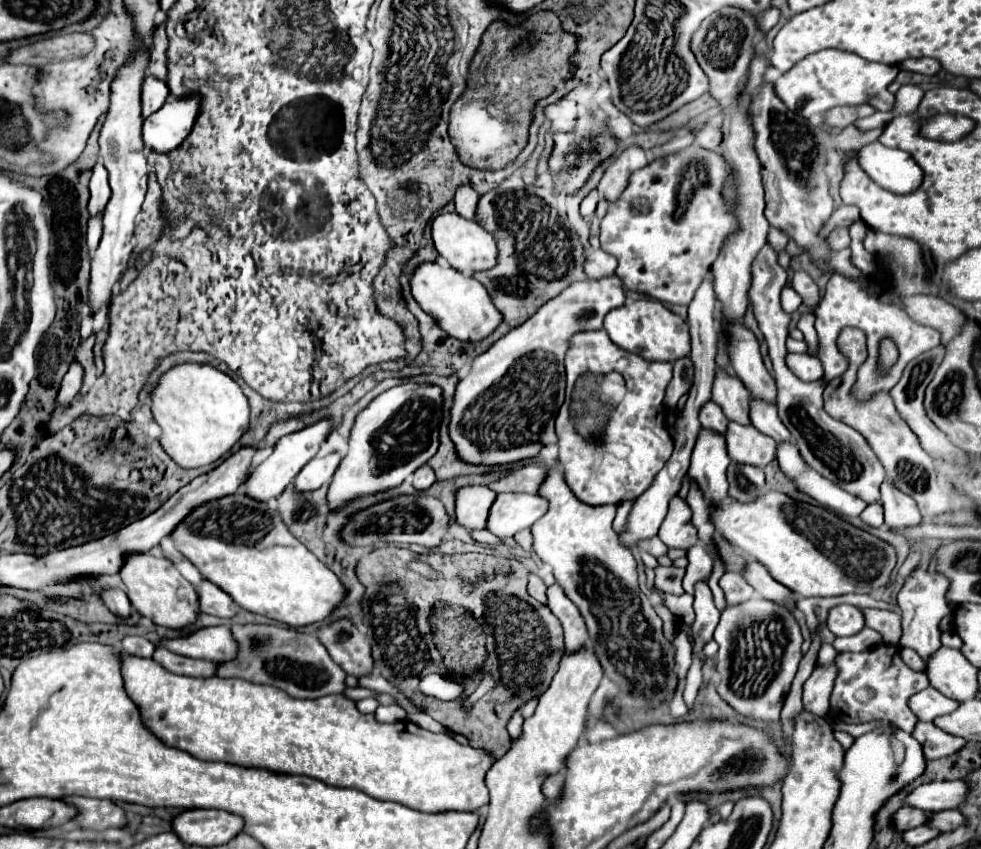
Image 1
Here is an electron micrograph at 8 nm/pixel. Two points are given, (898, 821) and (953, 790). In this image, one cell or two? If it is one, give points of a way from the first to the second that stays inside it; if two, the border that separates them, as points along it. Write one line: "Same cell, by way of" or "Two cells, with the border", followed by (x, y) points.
Two cells, with the border (904, 806), (914, 807), (918, 810), (931, 813)

